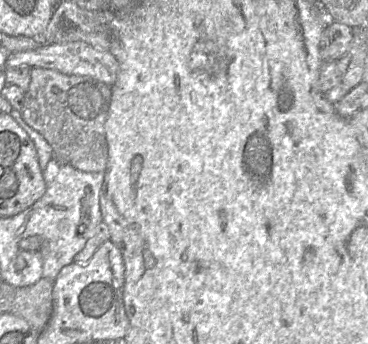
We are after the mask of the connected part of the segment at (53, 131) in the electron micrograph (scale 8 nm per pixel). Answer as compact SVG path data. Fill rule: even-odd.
M32 67L30 85L20 113L23 120L47 140L54 157L60 162L79 171L104 172L108 162L104 124L111 99L112 85L88 76Z

